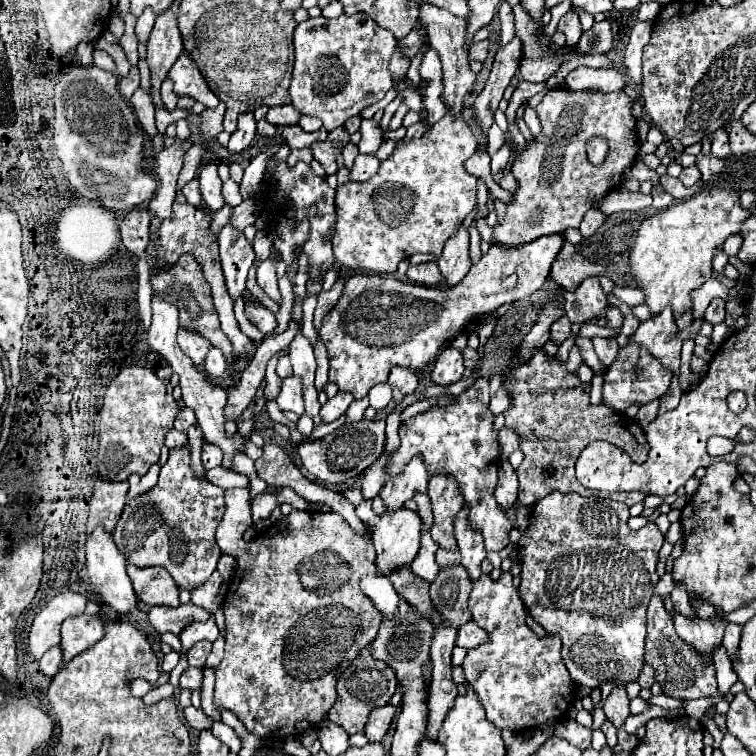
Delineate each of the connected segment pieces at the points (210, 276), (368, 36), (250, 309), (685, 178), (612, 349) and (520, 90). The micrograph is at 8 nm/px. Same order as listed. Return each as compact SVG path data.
M173 204L173 218L169 220L163 220L161 228L159 228L159 234L157 238L149 244L147 248L147 260L149 260L149 266L155 266L155 262L163 262L163 264L173 264L173 260L179 258L179 252L181 250L187 250L189 254L195 256L195 260L199 262L201 270L203 270L203 276L205 280L209 282L211 286L211 296L213 296L213 304L215 304L215 310L219 314L219 320L221 320L221 330L227 334L227 338L231 340L233 344L233 354L231 354L231 364L235 364L241 356L247 358L247 362L251 360L251 356L255 354L255 344L239 330L239 324L235 320L235 314L233 314L233 302L227 294L227 288L225 288L225 280L223 280L223 272L219 268L219 248L217 248L217 236L211 236L211 230L209 230L209 222L207 220L207 212L203 208L195 208L191 204Z
M357 12L353 16L341 14L335 20L327 20L325 16L309 18L301 24L297 24L293 34L293 46L295 46L295 66L293 66L293 78L289 86L291 104L307 116L317 116L323 120L325 130L335 130L337 126L343 126L345 120L359 114L367 106L381 100L391 88L393 80L389 74L389 60L393 54L397 40L391 32L375 24L365 12Z
M247 306L245 308L245 314L247 314L247 318L263 332L263 334L267 334L267 332L273 332L275 328L277 328L277 320L275 320L275 314L273 312L269 312L267 308L255 308L255 306Z
M697 166L683 168L683 172L679 174L679 180L681 180L685 186L693 186L699 178L701 178L701 172L699 172L699 168L697 168Z
M595 336L592 338L592 342L600 362L605 367L610 366L618 354L619 347L617 341Z
M519 78L519 86L515 88L513 98L509 100L509 108L505 110L505 114L507 114L507 122L509 122L509 132L511 132L511 136L515 138L515 144L517 144L517 148L519 148L519 150L523 150L527 142L525 142L523 134L519 132L515 112L517 112L517 108L519 108L519 106L523 106L523 104L525 104L525 102L527 102L531 96L539 94L543 88L545 88L545 84L543 84L543 82L535 84L535 82L527 82L527 80Z

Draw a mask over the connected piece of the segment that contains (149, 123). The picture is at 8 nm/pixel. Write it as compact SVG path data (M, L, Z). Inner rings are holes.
M139 88L131 98L131 106L135 108L137 120L143 126L143 130L149 136L155 136L157 134L157 128L155 128L155 104L151 102L151 94L145 92L143 88Z

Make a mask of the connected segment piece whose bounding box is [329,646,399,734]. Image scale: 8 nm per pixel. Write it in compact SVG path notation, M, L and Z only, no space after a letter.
M367 646L367 648L363 648L363 652L359 652L359 656L349 664L349 668L339 678L337 702L329 710L329 720L341 724L349 734L361 732L365 728L369 712L377 706L387 704L391 700L391 696L395 694L397 686L399 686L399 682L397 682L395 670L389 668L385 662L375 660L371 654L371 646Z

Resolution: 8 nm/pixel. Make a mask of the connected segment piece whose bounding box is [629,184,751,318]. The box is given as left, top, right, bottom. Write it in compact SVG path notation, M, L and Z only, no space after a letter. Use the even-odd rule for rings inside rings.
M727 184L727 186L711 186L711 190L707 188L689 200L673 202L667 210L661 210L641 222L637 238L629 252L629 268L637 286L643 290L645 304L649 306L653 316L659 314L665 306L673 308L673 318L683 316L691 308L689 292L699 288L705 280L709 280L715 250L723 246L727 236L737 234L741 230L743 220L747 220L747 216L751 216L751 212L739 206L739 186Z

